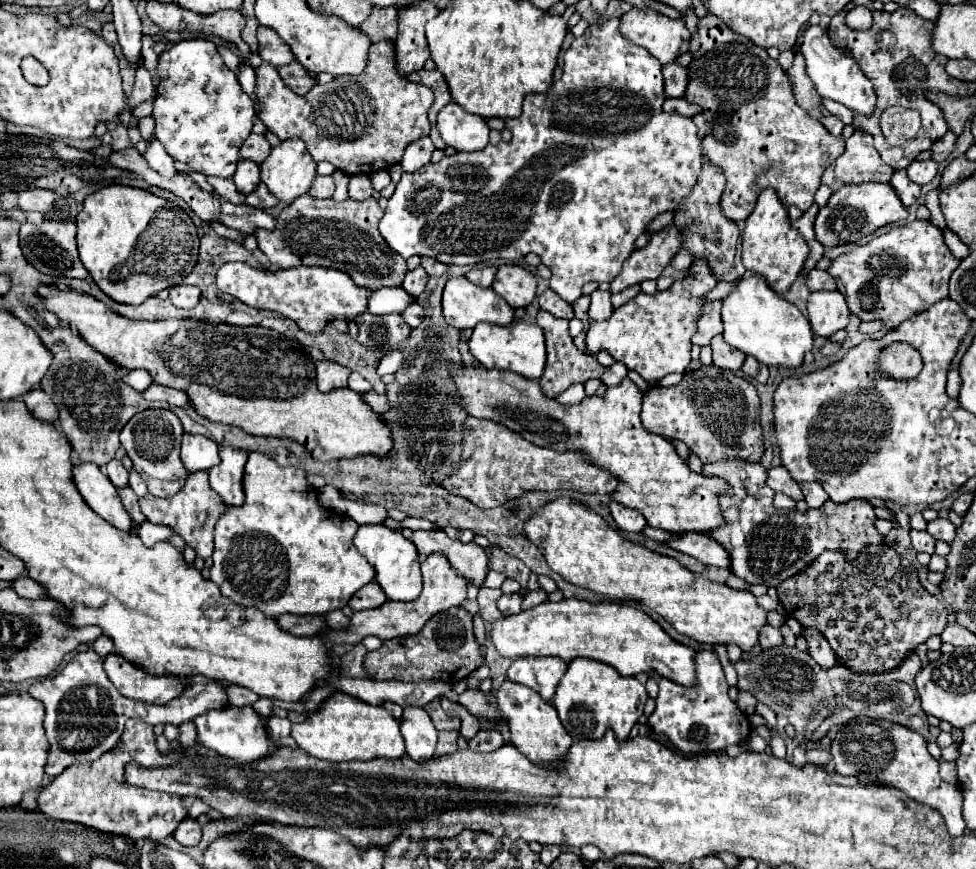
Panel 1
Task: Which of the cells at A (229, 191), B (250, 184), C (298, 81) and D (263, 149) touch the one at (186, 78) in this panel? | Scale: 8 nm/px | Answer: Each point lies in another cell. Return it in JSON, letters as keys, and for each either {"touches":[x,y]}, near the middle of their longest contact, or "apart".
{"A":{"touches":[219,176]},"B":{"touches":[236,167]},"C":"apart","D":{"touches":[241,146]}}

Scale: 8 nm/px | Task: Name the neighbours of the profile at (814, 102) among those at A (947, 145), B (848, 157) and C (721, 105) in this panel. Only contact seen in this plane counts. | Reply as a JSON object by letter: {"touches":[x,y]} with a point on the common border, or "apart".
{"A":"apart","B":"apart","C":{"touches":[793,94]}}

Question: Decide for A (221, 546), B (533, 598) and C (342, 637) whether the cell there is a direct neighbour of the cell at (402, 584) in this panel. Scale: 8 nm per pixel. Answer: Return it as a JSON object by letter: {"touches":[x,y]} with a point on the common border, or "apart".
{"A":{"touches":[361,553]},"B":"apart","C":{"touches":[418,595]}}

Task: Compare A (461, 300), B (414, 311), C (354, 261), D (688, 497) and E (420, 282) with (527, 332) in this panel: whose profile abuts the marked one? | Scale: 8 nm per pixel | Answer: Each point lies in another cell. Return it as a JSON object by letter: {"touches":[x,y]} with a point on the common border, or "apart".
{"A":{"touches":[495,323]},"B":"apart","C":"apart","D":{"touches":[510,371]},"E":"apart"}

